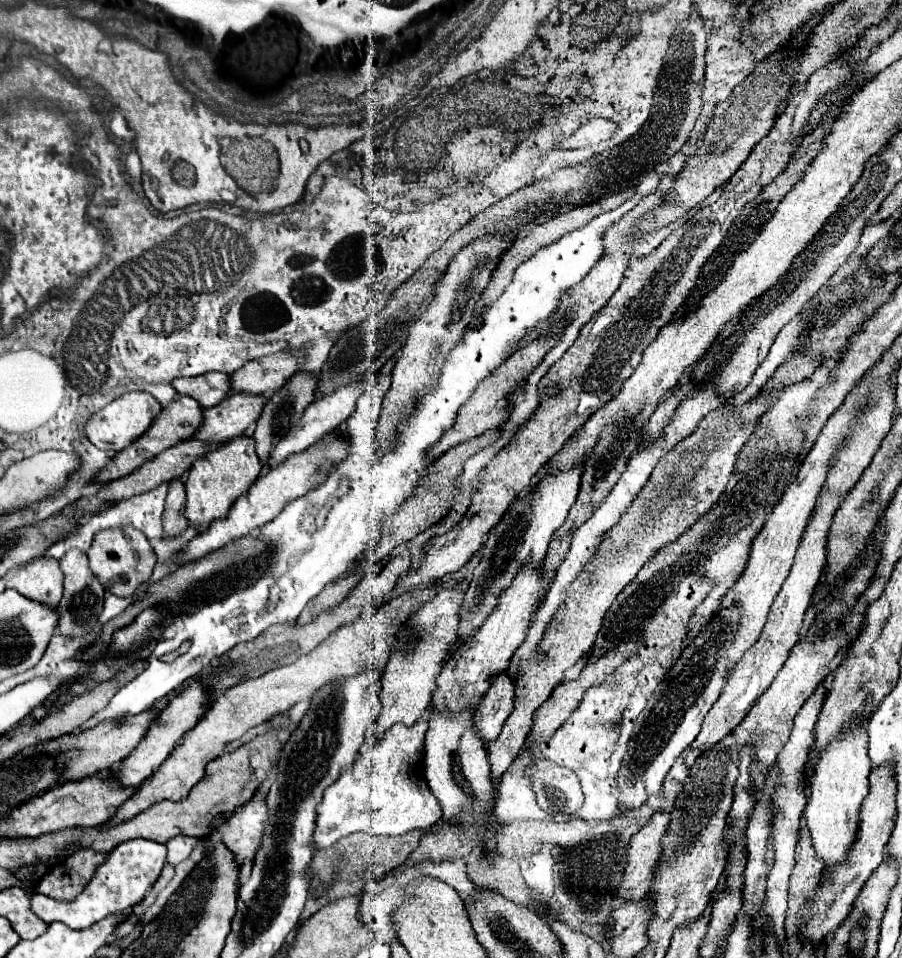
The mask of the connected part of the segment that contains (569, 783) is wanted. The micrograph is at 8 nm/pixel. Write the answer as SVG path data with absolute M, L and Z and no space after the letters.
M534 758L524 776L530 780L536 800L550 814L574 814L582 808L584 794L576 774L546 758Z

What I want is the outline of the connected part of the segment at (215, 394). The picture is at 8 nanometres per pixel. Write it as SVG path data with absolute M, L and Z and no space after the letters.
M208 372L192 378L176 378L172 386L178 394L186 394L190 398L196 398L196 402L202 408L216 406L216 402L224 400L224 396L230 394L230 382L228 374L224 372Z

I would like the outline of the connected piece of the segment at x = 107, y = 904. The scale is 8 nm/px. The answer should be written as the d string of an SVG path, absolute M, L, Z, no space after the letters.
M140 838L122 842L120 846L116 846L116 850L110 852L108 860L96 870L94 878L86 886L86 890L74 902L58 902L44 894L34 894L32 910L48 924L54 920L60 920L74 930L88 928L110 914L124 914L126 910L130 910L132 906L142 902L146 892L158 880L164 862L166 862L164 844L148 842L148 840L140 840Z

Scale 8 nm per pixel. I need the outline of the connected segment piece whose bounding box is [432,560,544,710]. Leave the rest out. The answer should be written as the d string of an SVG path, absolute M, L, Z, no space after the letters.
M524 560L520 572L514 576L512 584L506 590L502 590L496 608L484 620L480 630L476 630L474 636L470 636L468 642L448 658L438 678L438 688L432 696L432 706L452 706L452 710L460 710L460 706L468 706L468 702L472 702L472 710L474 706L478 706L480 698L486 694L486 688L490 686L492 674L500 674L500 670L506 670L514 650L524 642L532 614L536 612L538 602L544 596L542 582L544 560Z

